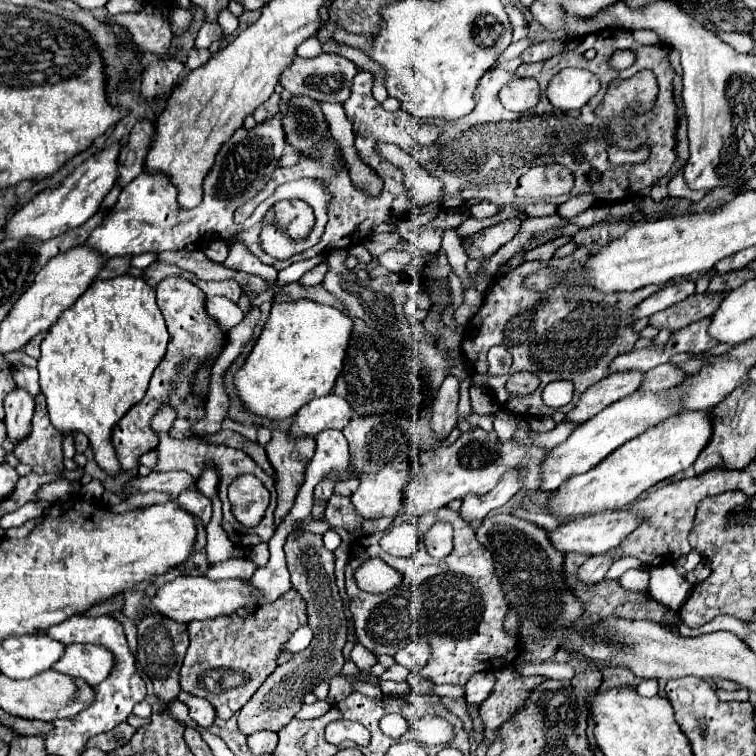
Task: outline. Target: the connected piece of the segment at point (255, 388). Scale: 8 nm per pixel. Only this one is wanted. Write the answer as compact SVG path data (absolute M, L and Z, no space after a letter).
M315 300L275 302L261 338L253 346L243 368L235 374L235 386L245 408L271 420L283 420L309 400L329 394L343 370L351 332L353 320L339 308Z

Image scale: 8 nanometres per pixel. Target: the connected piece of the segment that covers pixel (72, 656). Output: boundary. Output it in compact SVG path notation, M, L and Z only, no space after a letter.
M69 644L65 656L53 664L53 670L81 678L93 686L101 684L115 666L115 654L97 644Z

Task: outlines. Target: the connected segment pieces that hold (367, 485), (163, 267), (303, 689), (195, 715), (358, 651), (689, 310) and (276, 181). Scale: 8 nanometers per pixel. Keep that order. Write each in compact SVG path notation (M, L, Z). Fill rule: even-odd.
M401 462L381 472L365 474L359 480L361 484L351 494L351 502L363 518L397 516L403 510L405 486L413 480L413 468L409 462Z
M153 262L151 266L147 266L145 270L137 270L135 274L137 276L143 276L143 280L149 284L149 286L157 286L157 282L159 280L163 280L165 276L171 276L171 274L181 274L183 272L183 276L187 276L187 280L189 278L193 278L193 274L191 272L185 272L183 268L175 268L173 264L165 264L165 262Z
M295 530L287 538L285 554L293 588L309 600L309 628L313 630L313 640L303 652L297 652L291 662L277 666L265 684L261 684L261 688L251 696L249 704L241 708L239 732L247 736L257 730L277 732L281 726L289 724L301 710L303 696L311 694L317 684L329 682L333 676L341 674L345 664L341 650L347 642L347 620L343 600L335 584L335 554L323 546L323 534L309 534L303 530Z
M181 694L179 700L189 706L191 718L193 718L199 726L203 726L203 728L209 728L209 726L213 724L213 720L217 718L215 708L213 708L213 706L209 704L209 700L205 700L205 698L187 698L185 694Z
M355 638L355 644L353 644L353 650L351 650L351 660L357 664L359 672L369 672L369 668L377 662L373 652L369 652L357 638Z
M705 292L705 294L693 294L673 306L669 306L663 312L657 312L649 318L649 324L661 328L669 328L669 330L679 330L683 326L689 326L691 322L697 322L701 318L713 316L713 312L719 308L719 304L723 302L725 294L713 294L713 292Z
M309 158L305 162L299 162L291 168L277 168L277 172L273 172L273 180L269 180L269 184L265 186L265 192L261 192L261 196L257 196L257 200L249 200L249 204L241 206L237 212L235 212L235 222L245 222L253 210L265 200L269 198L277 186L289 182L289 180L297 180L297 178L333 178L333 184L329 182L329 190L333 192L333 200L327 208L327 214L329 214L329 222L325 226L325 232L321 236L321 242L315 244L313 248L301 252L301 254L295 254L293 258L289 258L287 262L273 262L273 258L269 258L269 254L265 250L257 250L257 248L251 248L251 252L265 264L271 264L275 266L277 270L283 270L287 266L291 266L293 262L297 260L305 260L305 258L313 258L317 254L321 254L323 250L329 252L329 250L349 250L349 248L355 248L357 244L363 244L367 242L371 236L373 236L373 228L383 224L383 222L389 222L391 218L397 218L401 216L405 210L411 210L413 208L413 202L407 194L407 188L403 186L403 170L401 168L371 168L373 172L377 172L377 176L383 180L383 190L379 192L379 196L369 196L367 190L359 188L353 184L351 176L349 176L349 168L345 164L321 164L321 160L317 158ZM401 188L401 192L399 192Z

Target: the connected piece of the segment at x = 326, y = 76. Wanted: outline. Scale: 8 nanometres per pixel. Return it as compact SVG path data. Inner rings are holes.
M319 54L317 58L309 60L297 56L295 62L281 74L279 84L283 84L283 88L289 92L297 92L297 96L311 96L313 100L321 102L345 104L345 100L349 100L351 96L351 84L357 72L357 66L339 54Z

